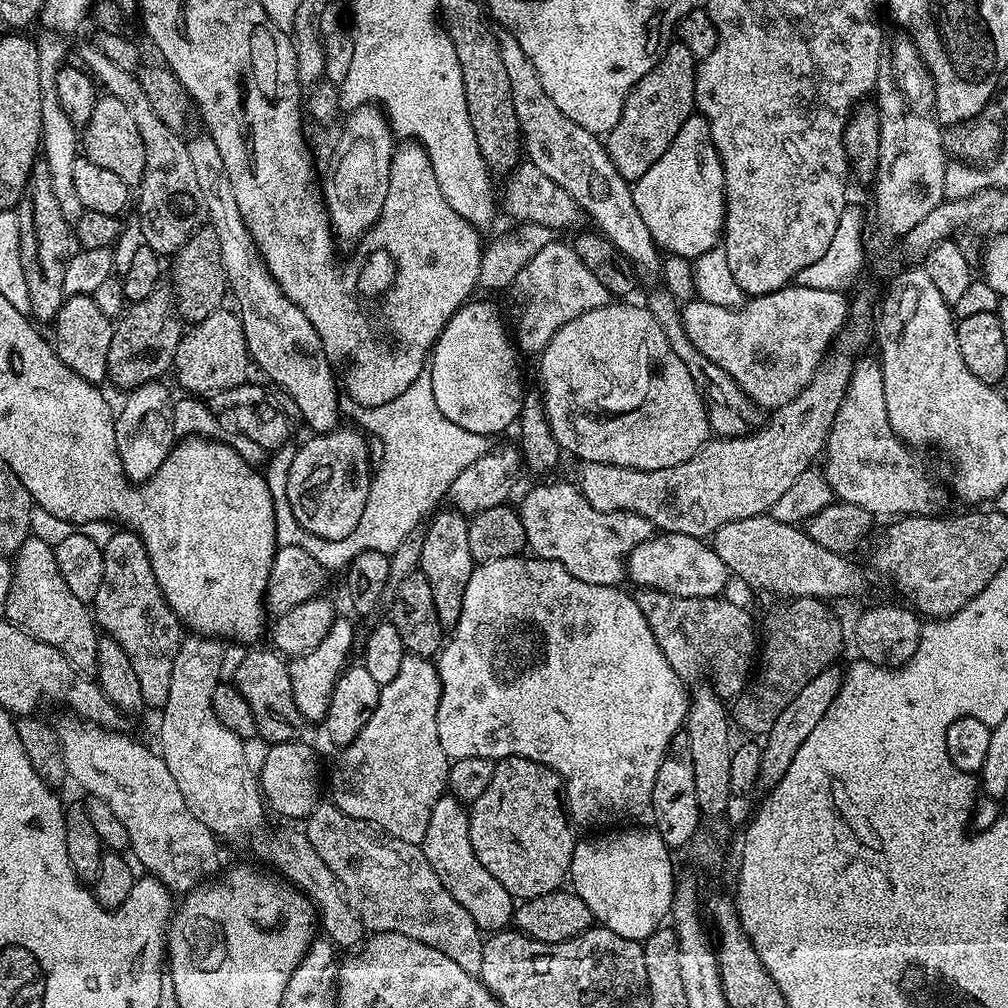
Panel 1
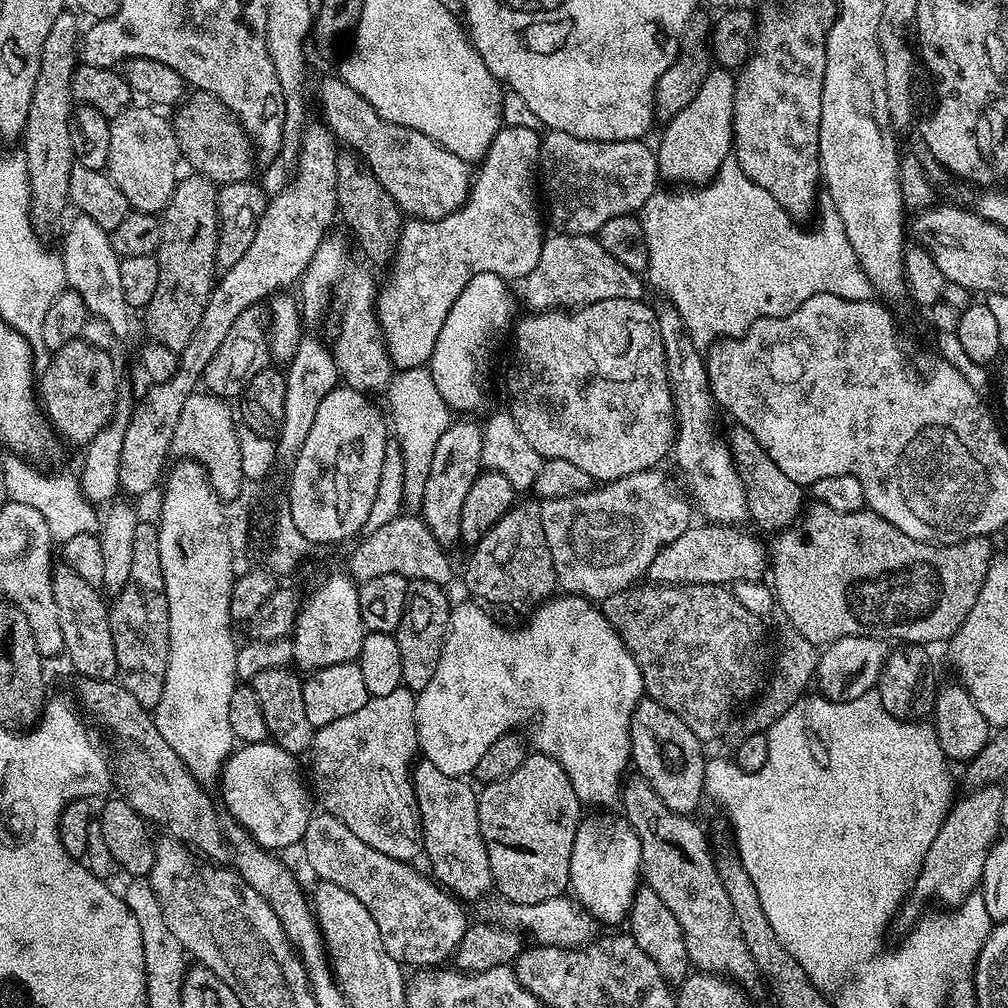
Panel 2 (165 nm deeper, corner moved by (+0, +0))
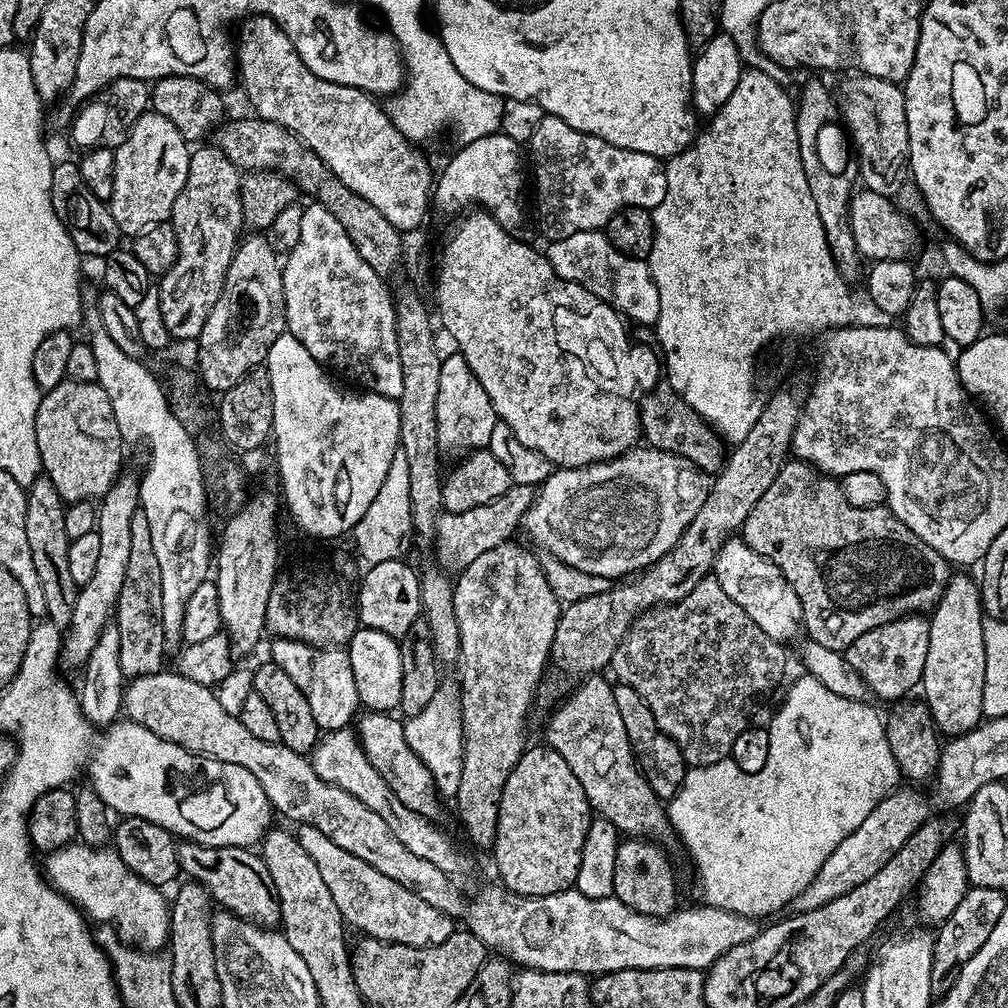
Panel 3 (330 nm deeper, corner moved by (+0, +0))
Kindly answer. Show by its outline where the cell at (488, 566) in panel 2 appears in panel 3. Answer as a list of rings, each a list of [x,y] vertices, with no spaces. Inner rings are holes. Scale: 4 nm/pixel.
[[[509,542],[494,546],[494,550],[486,550],[486,554],[478,554],[470,566],[466,566],[455,577],[452,589],[454,590],[454,614],[458,618],[460,630],[460,680],[458,688],[462,693],[460,698],[460,709],[462,710],[462,726],[464,727],[464,757],[462,758],[462,782],[458,782],[458,790],[454,797],[456,812],[464,823],[464,832],[472,844],[484,850],[491,849],[496,837],[496,823],[498,822],[498,806],[502,798],[502,790],[506,786],[506,778],[510,778],[510,770],[518,762],[518,758],[524,753],[526,741],[524,741],[524,723],[528,720],[528,711],[534,708],[534,697],[537,695],[541,680],[546,675],[546,665],[549,663],[552,654],[552,643],[554,642],[554,630],[560,621],[562,605],[554,590],[550,590],[550,582],[546,582],[546,574],[540,569],[540,561],[537,553],[527,552],[517,542]]]

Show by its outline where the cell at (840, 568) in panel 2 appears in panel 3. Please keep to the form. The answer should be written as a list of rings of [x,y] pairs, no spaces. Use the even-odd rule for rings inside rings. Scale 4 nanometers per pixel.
[[[795,458],[789,459],[770,490],[750,510],[742,538],[750,550],[771,560],[786,582],[790,582],[794,594],[798,594],[804,611],[803,631],[835,652],[847,650],[854,638],[866,634],[866,630],[935,608],[954,574],[953,565],[934,546],[922,542],[888,507],[850,506],[843,483],[837,477],[825,476],[811,464]]]

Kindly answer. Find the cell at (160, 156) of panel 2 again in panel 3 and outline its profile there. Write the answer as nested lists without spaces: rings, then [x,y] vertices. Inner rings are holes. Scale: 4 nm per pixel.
[[[149,110],[134,122],[126,142],[114,151],[114,194],[106,203],[118,230],[131,238],[155,224],[169,223],[174,202],[186,186],[192,157],[189,141],[178,134],[178,126]]]

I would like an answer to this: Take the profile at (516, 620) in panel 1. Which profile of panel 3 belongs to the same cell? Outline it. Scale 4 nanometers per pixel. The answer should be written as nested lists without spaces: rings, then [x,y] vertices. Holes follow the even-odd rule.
[[[441,683],[440,689],[430,698],[419,714],[404,720],[406,742],[410,742],[410,750],[418,754],[418,758],[426,766],[432,776],[432,783],[441,797],[455,797],[458,782],[462,782],[462,758],[464,757],[464,727],[462,726],[462,710],[460,709],[461,693],[455,683]]]

